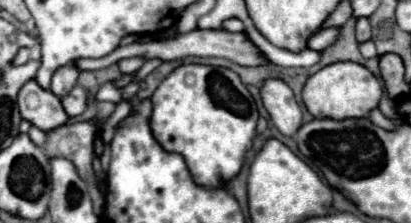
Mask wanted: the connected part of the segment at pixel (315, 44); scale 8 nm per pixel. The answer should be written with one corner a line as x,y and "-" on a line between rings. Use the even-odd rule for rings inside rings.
339,28
319,30
317,34
313,34
313,36
307,40
307,48
321,52
325,46
329,46
329,44
333,44
333,42
337,40
337,34
339,34

